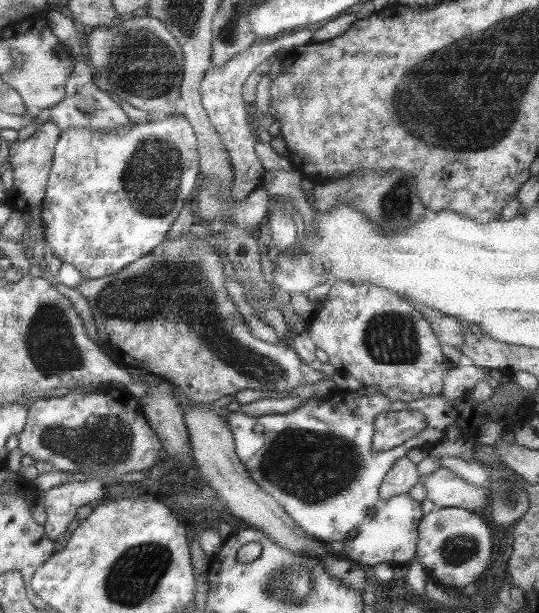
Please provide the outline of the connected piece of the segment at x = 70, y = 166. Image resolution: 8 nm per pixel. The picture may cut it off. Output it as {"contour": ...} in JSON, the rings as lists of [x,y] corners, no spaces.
{"contour":[[[180,114],[158,122],[132,122],[113,132],[62,130],[54,144],[45,194],[39,206],[44,242],[55,257],[74,266],[86,279],[118,272],[164,240],[177,212],[196,190],[198,168],[196,139],[189,122]]]}

